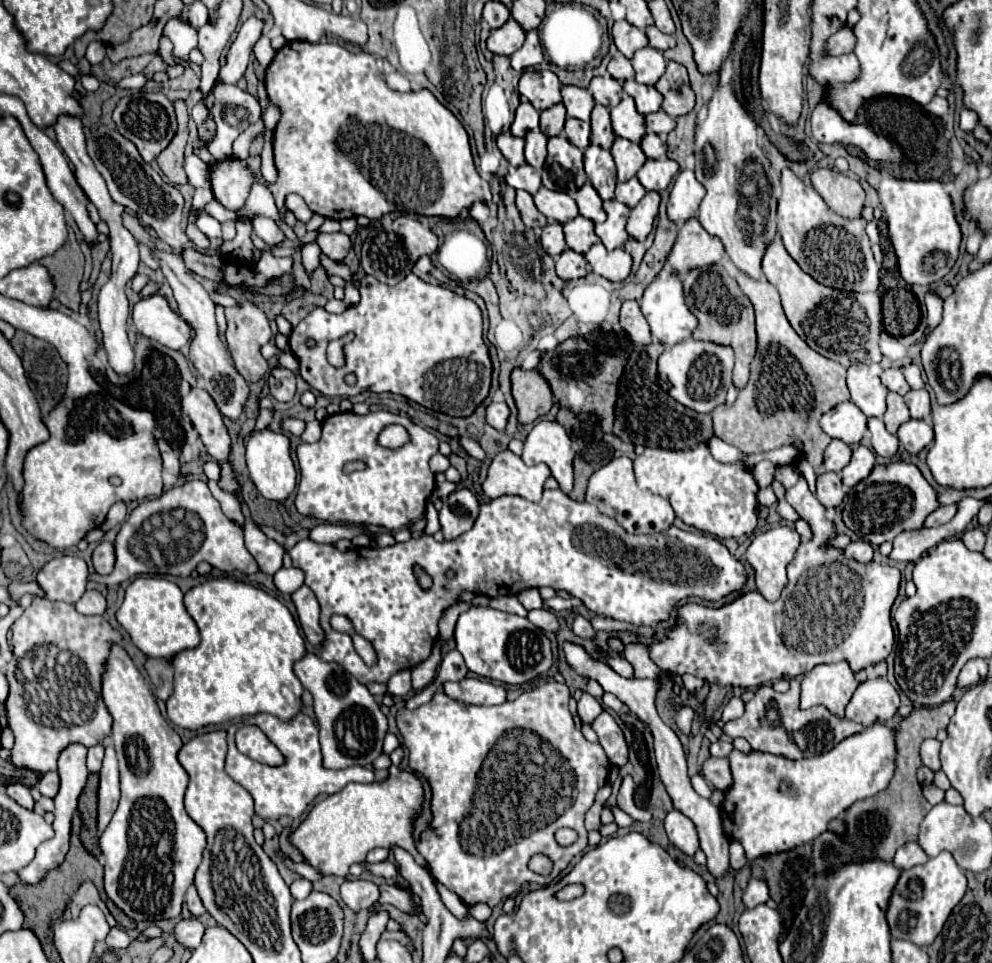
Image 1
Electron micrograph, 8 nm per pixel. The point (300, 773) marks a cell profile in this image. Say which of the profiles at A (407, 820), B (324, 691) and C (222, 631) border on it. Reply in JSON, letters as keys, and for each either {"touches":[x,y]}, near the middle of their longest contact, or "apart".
{"A":{"touches":[344,786]},"B":{"touches":[322,756]},"C":{"touches":[269,714]}}

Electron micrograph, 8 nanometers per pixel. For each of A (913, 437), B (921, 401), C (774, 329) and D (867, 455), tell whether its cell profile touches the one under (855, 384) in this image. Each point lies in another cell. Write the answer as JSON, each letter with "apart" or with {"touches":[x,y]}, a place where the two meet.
{"A":"apart","B":"apart","C":{"touches":[847,385]},"D":"apart"}

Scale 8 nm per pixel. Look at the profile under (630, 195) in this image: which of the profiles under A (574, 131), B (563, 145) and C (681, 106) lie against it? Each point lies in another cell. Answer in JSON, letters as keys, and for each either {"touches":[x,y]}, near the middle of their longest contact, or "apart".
{"A":"apart","B":"apart","C":"apart"}

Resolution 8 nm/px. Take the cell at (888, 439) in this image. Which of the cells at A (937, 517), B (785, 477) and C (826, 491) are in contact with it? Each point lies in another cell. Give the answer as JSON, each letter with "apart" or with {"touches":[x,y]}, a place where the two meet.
{"A":"apart","B":"apart","C":"apart"}

